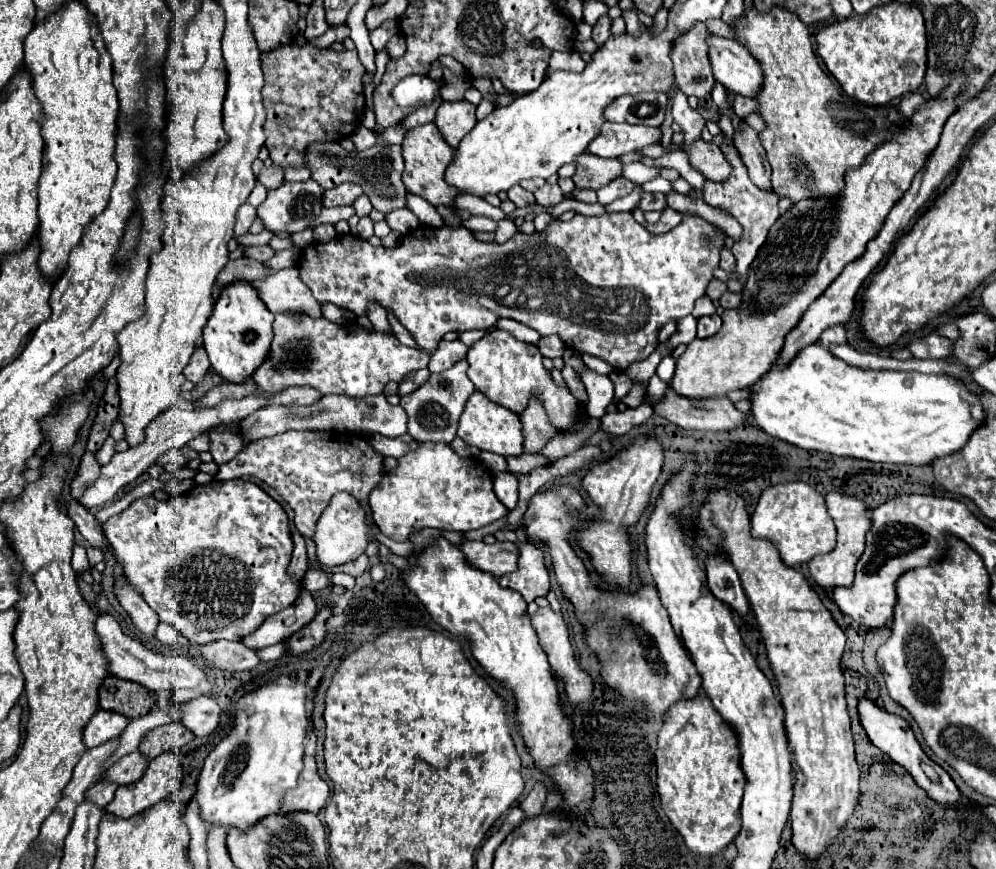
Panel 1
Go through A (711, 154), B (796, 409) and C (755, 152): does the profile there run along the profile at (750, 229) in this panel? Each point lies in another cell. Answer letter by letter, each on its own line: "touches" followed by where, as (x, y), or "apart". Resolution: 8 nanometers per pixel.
A: touches (728, 164)
B: apart
C: touches (747, 172)

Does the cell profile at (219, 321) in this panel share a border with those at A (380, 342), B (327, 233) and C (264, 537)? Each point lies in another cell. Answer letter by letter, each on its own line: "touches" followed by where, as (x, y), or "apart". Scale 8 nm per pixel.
A: touches (269, 348)
B: apart
C: apart

